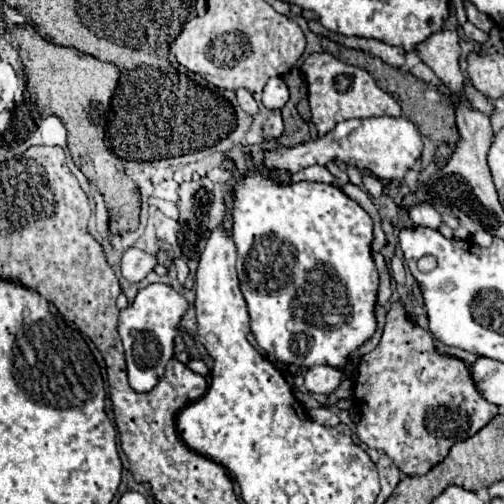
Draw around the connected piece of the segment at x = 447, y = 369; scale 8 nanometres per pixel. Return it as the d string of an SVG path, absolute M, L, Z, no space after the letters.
M403 302L391 304L379 346L361 358L355 396L361 406L361 422L357 424L359 440L369 448L385 452L397 468L409 476L427 474L447 458L453 444L475 436L491 418L499 414L497 406L489 404L475 388L467 366L459 358L439 354L431 334L409 318Z

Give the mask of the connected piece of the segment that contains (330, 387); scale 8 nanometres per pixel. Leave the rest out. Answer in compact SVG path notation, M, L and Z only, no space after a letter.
M313 366L305 374L305 388L311 394L333 394L343 380L343 372L331 366Z

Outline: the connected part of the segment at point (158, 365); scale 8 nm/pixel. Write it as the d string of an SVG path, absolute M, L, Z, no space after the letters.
M151 284L145 290L139 290L135 302L121 310L119 316L119 334L125 348L129 386L135 392L151 392L159 382L159 372L165 370L167 362L173 356L173 338L181 316L187 310L183 294L173 290L167 284Z

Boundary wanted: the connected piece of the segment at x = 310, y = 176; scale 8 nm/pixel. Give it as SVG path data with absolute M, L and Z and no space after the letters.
M307 166L301 168L297 174L293 174L291 178L293 182L301 182L301 180L313 180L313 182L325 182L325 184L337 184L337 178L325 168L325 166Z

